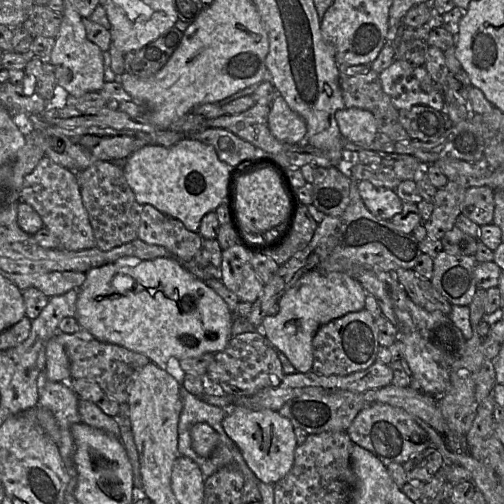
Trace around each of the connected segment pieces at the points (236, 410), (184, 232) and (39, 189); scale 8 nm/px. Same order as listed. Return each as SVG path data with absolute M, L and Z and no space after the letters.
M233 406L224 417L222 426L225 433L239 448L249 469L261 482L275 484L292 468L297 447L294 427L278 411Z
M149 204L142 207L137 239L163 246L180 261L194 260L195 254L203 248L203 238L198 232L187 230L181 221Z
M46 155L25 176L20 201L29 204L41 217L44 227L53 233L66 251L80 251L95 247L95 237L84 207L75 172L55 163Z

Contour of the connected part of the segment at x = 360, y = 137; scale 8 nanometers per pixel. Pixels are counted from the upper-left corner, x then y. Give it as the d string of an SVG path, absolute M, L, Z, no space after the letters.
M344 108L335 113L342 137L359 145L372 144L378 128L375 117L367 110Z

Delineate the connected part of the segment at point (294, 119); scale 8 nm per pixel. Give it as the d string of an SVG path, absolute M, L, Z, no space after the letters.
M280 95L270 105L268 127L278 141L288 145L298 144L306 139L307 126L304 119Z

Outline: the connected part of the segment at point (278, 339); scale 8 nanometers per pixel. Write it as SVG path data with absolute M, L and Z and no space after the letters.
M312 270L304 274L278 301L279 311L274 316L266 316L260 326L270 344L289 360L297 372L307 373L312 369L312 340L316 332L326 323L341 316L364 309L368 295L361 284L347 273L324 273Z

